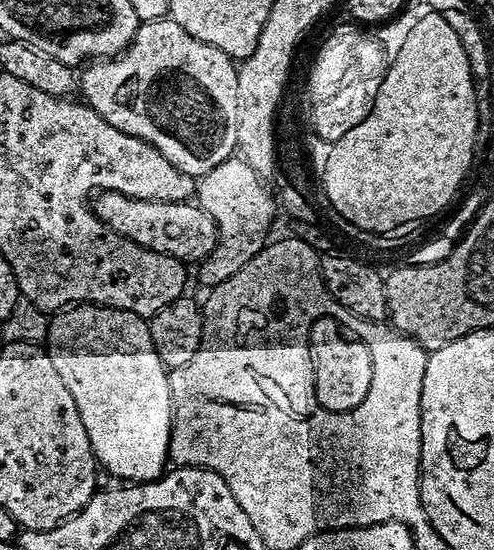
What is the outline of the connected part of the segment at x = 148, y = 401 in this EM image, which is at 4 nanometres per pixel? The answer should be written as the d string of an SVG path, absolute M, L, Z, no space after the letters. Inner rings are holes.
M75 303L65 310L59 311L49 321L48 351L56 366L56 374L64 378L64 386L68 386L68 394L76 402L76 410L80 410L80 422L84 422L84 430L88 430L88 442L94 451L94 459L102 464L114 476L119 476L122 482L153 481L162 476L168 464L170 455L170 377L165 364L160 362L160 354L156 354L149 323L142 317L124 309L102 307L101 304Z

